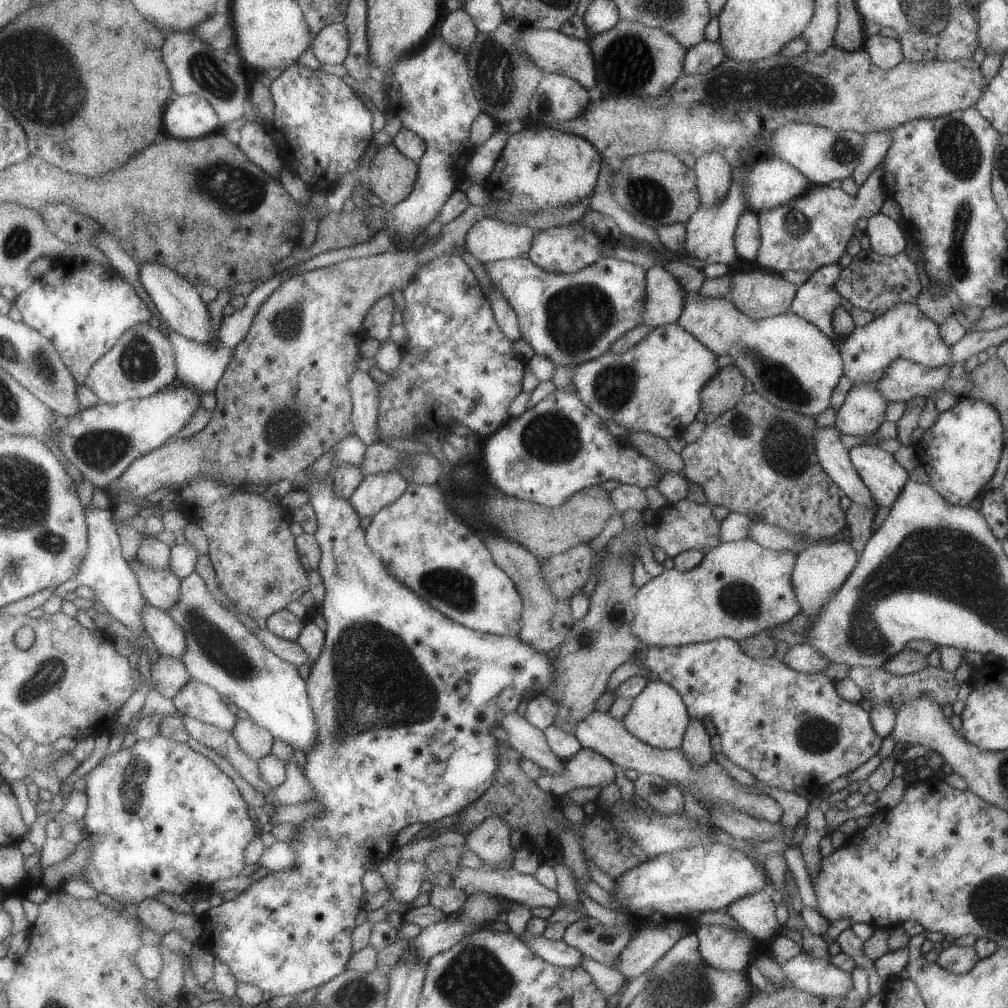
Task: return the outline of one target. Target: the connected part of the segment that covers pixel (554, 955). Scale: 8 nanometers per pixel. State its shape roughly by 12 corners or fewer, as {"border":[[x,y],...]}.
{"border":[[526,932],[522,939],[545,960],[582,968],[584,952],[566,940]]}

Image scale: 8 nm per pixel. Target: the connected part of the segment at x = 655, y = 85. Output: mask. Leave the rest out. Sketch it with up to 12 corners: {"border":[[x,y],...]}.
{"border":[[620,19],[591,39],[596,88],[656,98],[684,73],[662,28]]}

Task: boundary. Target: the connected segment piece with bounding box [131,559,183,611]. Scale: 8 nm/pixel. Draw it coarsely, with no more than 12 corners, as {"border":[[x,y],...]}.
{"border":[[140,559],[136,570],[148,603],[169,611],[180,602],[183,580]]}

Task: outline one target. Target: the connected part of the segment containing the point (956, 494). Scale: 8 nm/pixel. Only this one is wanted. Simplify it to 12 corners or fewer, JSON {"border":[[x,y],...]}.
{"border":[[967,395],[916,446],[934,490],[969,506],[1006,445],[996,408]]}

